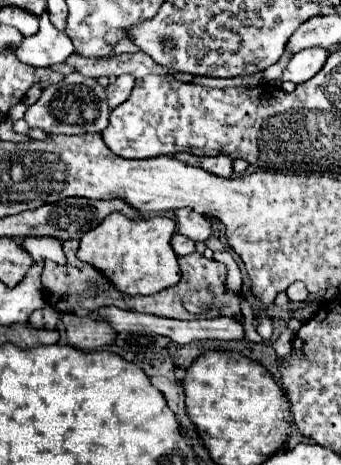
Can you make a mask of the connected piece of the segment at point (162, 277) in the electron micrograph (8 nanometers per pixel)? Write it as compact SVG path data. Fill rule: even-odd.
M113 212L97 228L83 234L77 256L99 268L125 294L155 294L181 280L177 254L171 246L173 234L175 222L167 216L133 220L121 212Z

